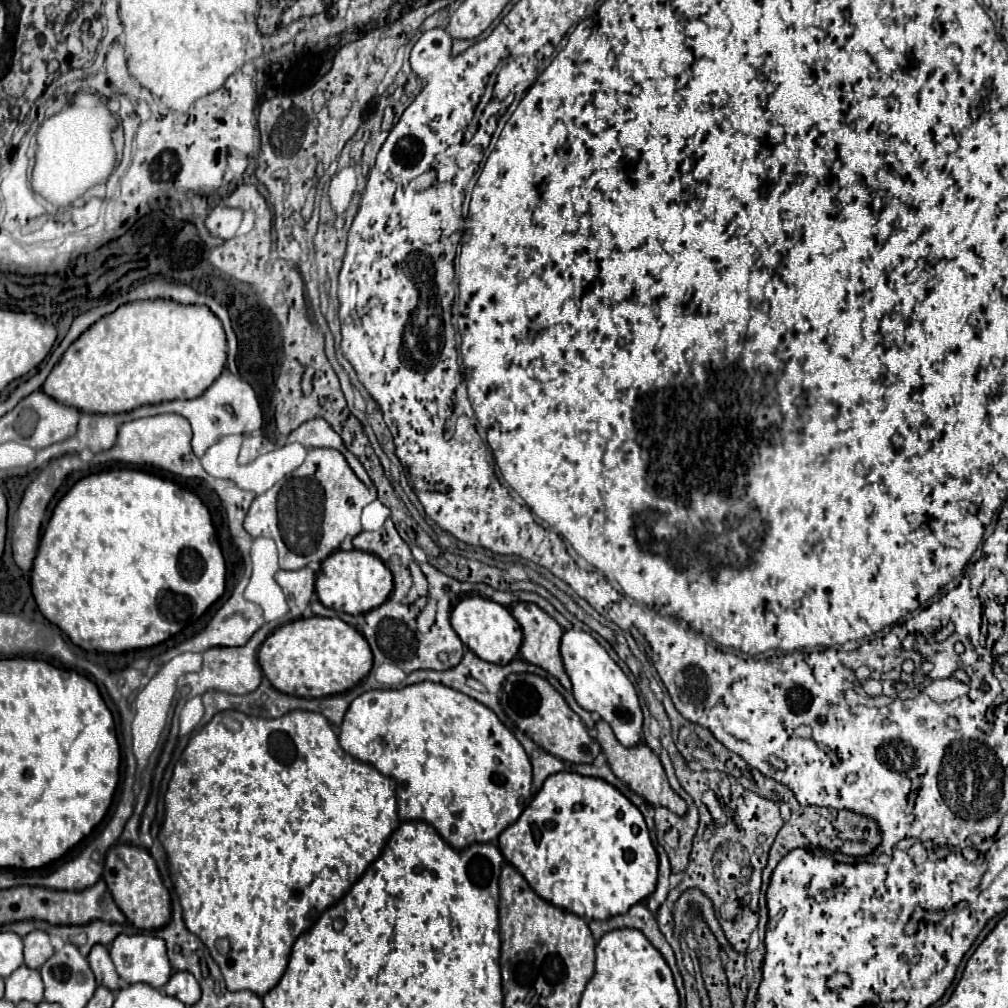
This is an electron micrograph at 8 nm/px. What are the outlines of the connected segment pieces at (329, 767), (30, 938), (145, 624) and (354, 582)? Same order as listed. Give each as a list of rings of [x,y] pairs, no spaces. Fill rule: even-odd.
[[[220,711],[208,725],[204,725],[198,733],[192,735],[188,747],[184,749],[180,761],[174,767],[174,775],[166,793],[166,819],[160,831],[160,841],[168,853],[174,889],[180,897],[180,905],[184,909],[184,923],[188,931],[194,933],[208,947],[212,959],[218,963],[224,975],[228,991],[248,989],[262,997],[278,983],[278,979],[286,971],[286,963],[294,941],[302,933],[306,933],[326,909],[334,907],[342,899],[342,895],[346,895],[346,891],[350,891],[350,887],[366,873],[374,859],[382,855],[386,841],[398,827],[400,819],[396,807],[394,779],[348,755],[340,747],[338,737],[324,715],[312,711],[290,711],[278,719],[264,719],[240,711]],[[222,937],[230,941],[228,955],[222,955],[216,949],[216,941]]]
[[[32,931],[24,937],[24,965],[30,969],[40,969],[52,957],[50,937],[44,931]]]
[[[118,469],[118,471],[106,471],[106,473],[94,473],[84,479],[80,479],[56,505],[48,527],[40,539],[38,555],[34,559],[32,567],[32,593],[38,603],[38,609],[42,615],[58,625],[74,645],[82,647],[84,651],[98,651],[98,653],[122,653],[122,651],[134,651],[134,649],[146,649],[154,647],[170,637],[174,637],[178,631],[182,631],[188,623],[196,621],[222,593],[224,593],[224,575],[226,565],[224,557],[216,539],[216,531],[212,527],[212,519],[204,503],[188,489],[182,489],[174,481],[138,471],[138,469]]]
[[[358,549],[334,551],[332,555],[328,555],[322,561],[322,567],[316,579],[316,595],[322,601],[322,605],[350,615],[362,615],[380,607],[388,599],[392,587],[394,587],[392,573],[382,563],[382,559]]]

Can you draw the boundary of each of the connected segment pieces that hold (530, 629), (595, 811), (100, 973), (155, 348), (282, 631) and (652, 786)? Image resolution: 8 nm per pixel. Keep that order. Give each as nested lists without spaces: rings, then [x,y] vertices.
[[[516,603],[512,607],[512,615],[516,617],[516,621],[520,623],[522,633],[524,633],[524,641],[520,645],[520,657],[524,661],[532,663],[532,665],[542,667],[544,671],[554,675],[566,691],[572,691],[572,683],[570,683],[570,679],[568,679],[568,675],[564,671],[562,657],[560,657],[560,641],[562,641],[564,629],[550,615],[546,615],[538,605],[534,605],[534,603]]]
[[[566,771],[550,775],[518,821],[502,831],[498,847],[544,901],[586,921],[606,921],[622,915],[656,889],[658,855],[642,813],[616,787],[596,777]]]
[[[94,945],[92,947],[92,951],[88,955],[88,963],[90,963],[100,987],[106,987],[112,993],[120,991],[120,977],[116,973],[116,967],[110,959],[110,953],[104,945]]]
[[[156,299],[156,301],[132,301],[132,303],[126,303],[126,305],[118,307],[114,313],[102,317],[86,333],[82,333],[68,347],[68,351],[62,355],[60,363],[52,369],[52,373],[48,375],[48,379],[42,385],[42,389],[52,399],[56,399],[56,401],[60,401],[60,403],[64,403],[68,407],[76,407],[82,413],[118,415],[118,413],[128,413],[128,411],[132,411],[136,407],[142,407],[142,405],[166,403],[166,401],[176,401],[176,399],[196,399],[198,395],[202,395],[206,391],[206,387],[210,387],[210,383],[214,383],[214,379],[218,379],[218,375],[222,373],[224,365],[226,365],[226,335],[224,335],[224,329],[222,329],[220,319],[208,307],[182,307],[182,305],[174,303],[174,301],[164,301],[164,299]]]
[[[334,617],[298,619],[278,627],[260,647],[258,663],[270,683],[286,693],[306,699],[328,697],[352,689],[372,669],[372,651],[366,639],[348,623]]]
[[[598,721],[598,723],[596,723],[596,731],[598,731],[596,741],[600,743],[600,747],[602,747],[602,751],[604,751],[606,761],[608,761],[608,765],[610,765],[612,773],[614,773],[620,781],[624,781],[634,793],[638,793],[640,797],[644,797],[652,807],[666,807],[666,809],[670,809],[672,813],[676,813],[676,815],[680,815],[680,817],[686,815],[686,811],[688,811],[688,809],[686,809],[686,801],[670,789],[660,759],[652,753],[652,749],[650,749],[646,743],[640,743],[638,747],[630,747],[630,749],[622,747],[622,745],[618,743],[618,739],[614,737],[612,727],[610,727],[606,721]]]

